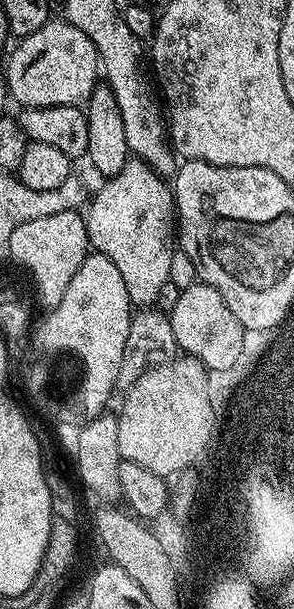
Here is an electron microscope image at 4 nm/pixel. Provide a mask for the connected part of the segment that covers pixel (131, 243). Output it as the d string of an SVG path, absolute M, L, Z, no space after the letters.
M136 157L130 158L119 173L108 176L102 183L105 184L98 189L94 199L92 196L88 200L84 212L92 250L107 257L111 265L123 273L123 285L127 285L127 297L134 308L152 308L159 297L159 289L170 283L171 257L175 250L175 204L170 184Z

